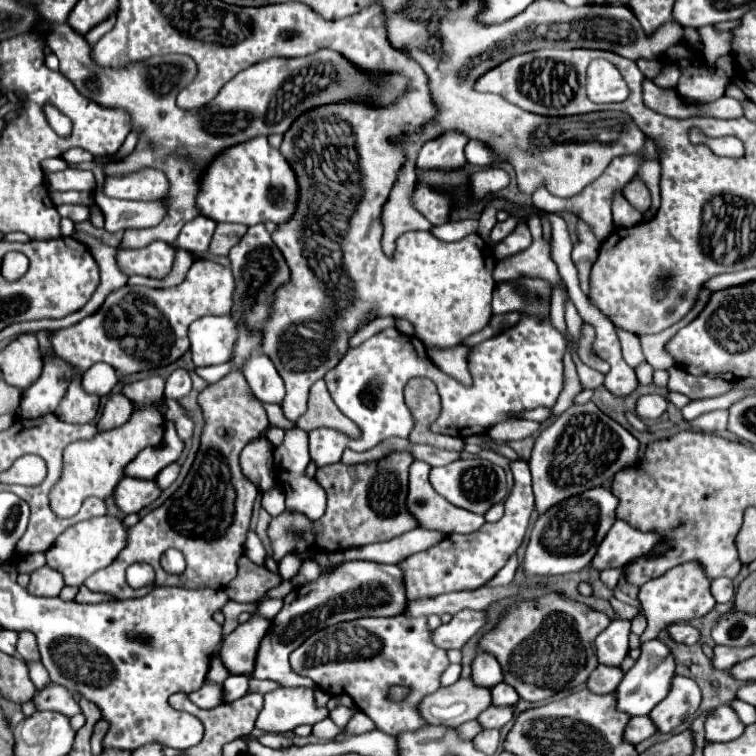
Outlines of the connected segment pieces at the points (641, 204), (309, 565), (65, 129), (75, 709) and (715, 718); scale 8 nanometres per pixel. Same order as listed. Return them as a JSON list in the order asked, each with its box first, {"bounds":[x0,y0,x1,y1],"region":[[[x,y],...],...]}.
[{"bounds":[623,178,651,214],"region":[[[633,178],[633,180],[629,182],[629,186],[625,186],[623,194],[625,194],[625,200],[627,200],[635,210],[639,210],[641,214],[649,210],[649,206],[651,206],[649,190],[645,188],[645,184],[643,184],[639,178]]]},{"bounds":[291,560,321,586],"region":[[[305,560],[305,562],[303,562],[303,568],[299,570],[299,576],[293,578],[291,582],[293,582],[295,586],[303,586],[303,584],[307,584],[307,582],[317,580],[319,572],[321,572],[321,568],[319,568],[313,560]]]},{"bounds":[44,104,72,137],"region":[[[47,104],[44,107],[44,113],[49,125],[59,136],[65,137],[65,135],[72,132],[71,120],[67,116],[60,113],[55,106]]]},{"bounds":[33,684,81,718],"region":[[[51,684],[49,688],[37,692],[33,696],[33,702],[37,704],[37,710],[61,712],[69,718],[81,712],[81,708],[79,708],[77,700],[73,698],[73,694],[69,690],[65,690],[65,686],[57,686],[57,684]]]},{"bounds":[705,704,745,742],"region":[[[723,704],[715,710],[711,710],[707,722],[705,722],[705,738],[707,742],[731,742],[743,734],[745,726],[737,718],[731,706]]]}]

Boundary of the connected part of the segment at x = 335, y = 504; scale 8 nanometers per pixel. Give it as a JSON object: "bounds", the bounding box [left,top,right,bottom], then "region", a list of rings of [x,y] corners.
{"bounds":[267,452,417,564],"region":[[[395,452],[389,454],[381,460],[375,462],[363,462],[363,464],[353,464],[347,466],[343,462],[331,464],[331,466],[323,466],[317,470],[315,480],[317,484],[327,492],[327,510],[323,514],[321,520],[301,520],[299,512],[281,512],[279,516],[275,516],[267,528],[267,536],[271,540],[271,548],[273,548],[273,560],[279,564],[279,560],[285,554],[295,552],[295,542],[297,538],[303,536],[303,540],[309,546],[309,552],[325,552],[325,554],[333,554],[333,552],[343,552],[349,548],[359,548],[359,546],[367,546],[367,544],[375,544],[375,542],[387,542],[395,536],[401,536],[413,528],[417,528],[417,520],[413,518],[413,514],[409,514],[405,502],[407,502],[407,474],[409,474],[409,466],[413,462],[413,456],[409,452]]]}

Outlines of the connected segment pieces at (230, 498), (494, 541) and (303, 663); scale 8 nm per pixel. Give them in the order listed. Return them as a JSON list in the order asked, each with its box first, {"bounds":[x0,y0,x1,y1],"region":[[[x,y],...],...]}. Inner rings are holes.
[{"bounds":[85,370,267,598],"region":[[[233,370],[219,382],[207,386],[199,394],[199,404],[205,414],[205,428],[197,458],[181,488],[167,498],[159,508],[141,518],[129,528],[129,540],[119,558],[103,570],[97,570],[85,580],[93,592],[109,592],[117,598],[139,598],[149,594],[155,586],[183,586],[183,588],[225,588],[237,574],[237,558],[243,554],[245,534],[249,530],[251,510],[259,490],[241,472],[239,454],[245,442],[245,414],[249,414],[249,442],[259,438],[267,428],[267,414],[261,402],[249,390],[239,370]],[[167,548],[177,548],[187,560],[187,570],[179,576],[165,574],[159,566],[159,554]],[[133,562],[149,562],[155,568],[155,584],[133,590],[125,582],[125,570]]]},{"bounds":[401,462,533,600],"region":[[[511,462],[513,472],[513,490],[505,500],[505,514],[495,524],[483,524],[477,532],[471,534],[451,534],[445,536],[437,546],[413,554],[405,562],[401,562],[401,570],[405,570],[405,588],[407,600],[421,600],[421,598],[435,598],[447,592],[461,592],[461,590],[477,590],[485,586],[509,560],[513,552],[523,542],[523,536],[529,526],[529,518],[533,512],[533,492],[531,492],[531,472],[527,462]]]},{"bounds":[291,616,449,736],"region":[[[397,616],[397,618],[359,618],[351,622],[341,622],[337,626],[329,626],[321,632],[315,632],[305,640],[297,650],[291,652],[291,668],[299,676],[307,676],[327,694],[347,694],[353,698],[355,706],[365,712],[379,730],[385,730],[391,736],[397,736],[405,730],[419,730],[427,722],[417,714],[417,704],[439,688],[439,676],[449,666],[447,652],[437,648],[431,642],[431,628],[427,626],[427,618],[419,616]],[[391,686],[405,686],[409,694],[401,702],[391,702],[387,698],[387,690]]]}]

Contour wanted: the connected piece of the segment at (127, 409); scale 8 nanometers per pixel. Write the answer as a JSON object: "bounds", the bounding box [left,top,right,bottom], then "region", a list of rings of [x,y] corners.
{"bounds":[97,394,137,430],"region":[[[111,394],[103,406],[103,420],[99,418],[97,422],[97,428],[99,430],[111,430],[111,428],[117,428],[121,424],[125,424],[133,412],[137,410],[137,406],[123,394]]]}

